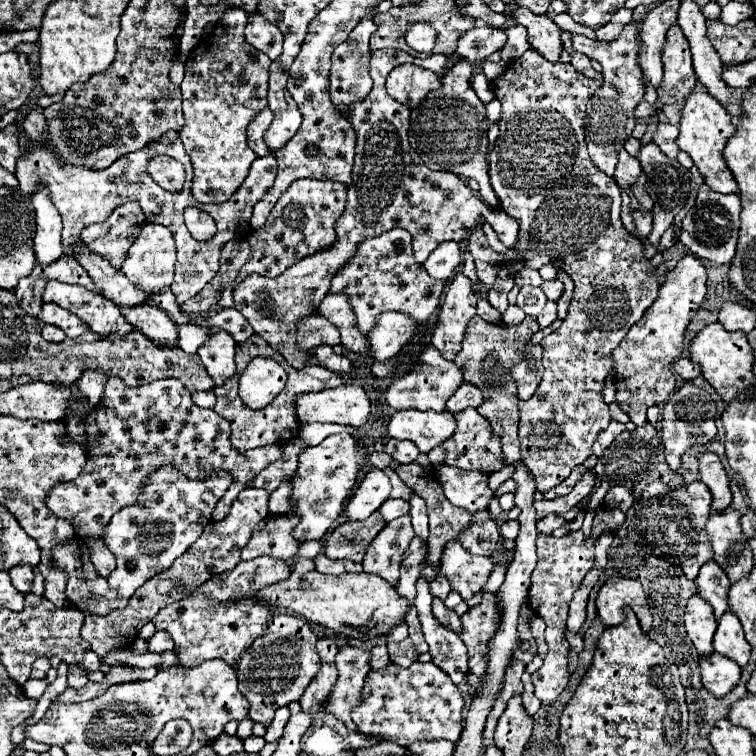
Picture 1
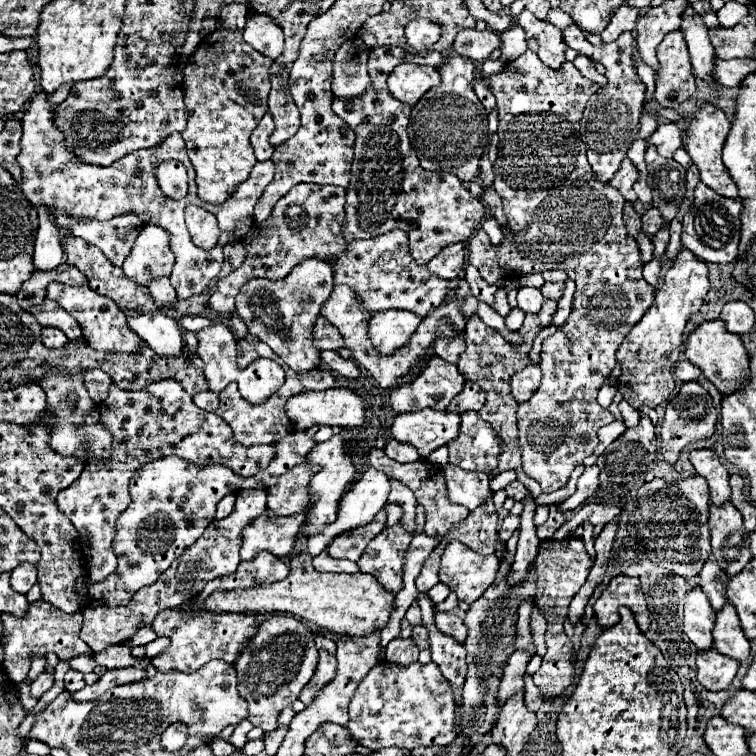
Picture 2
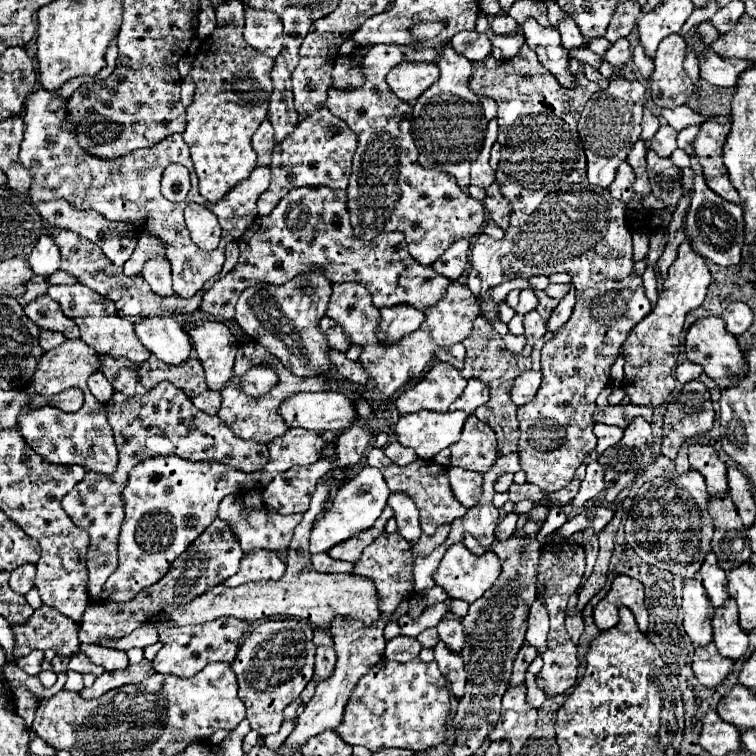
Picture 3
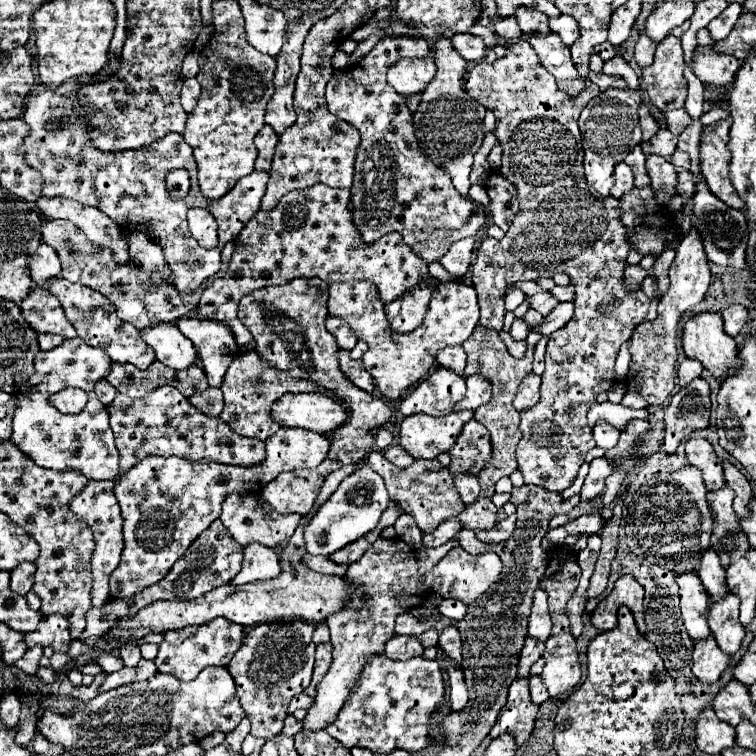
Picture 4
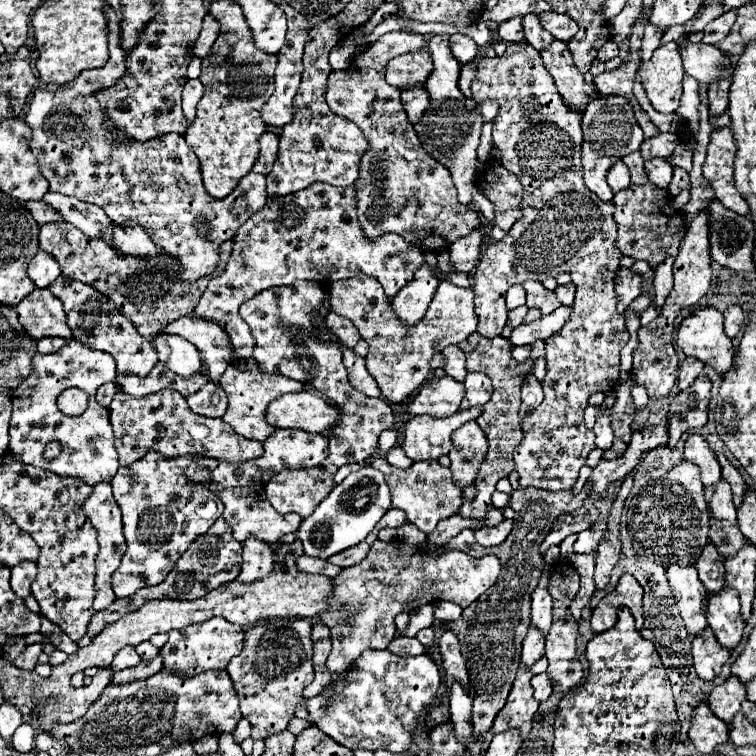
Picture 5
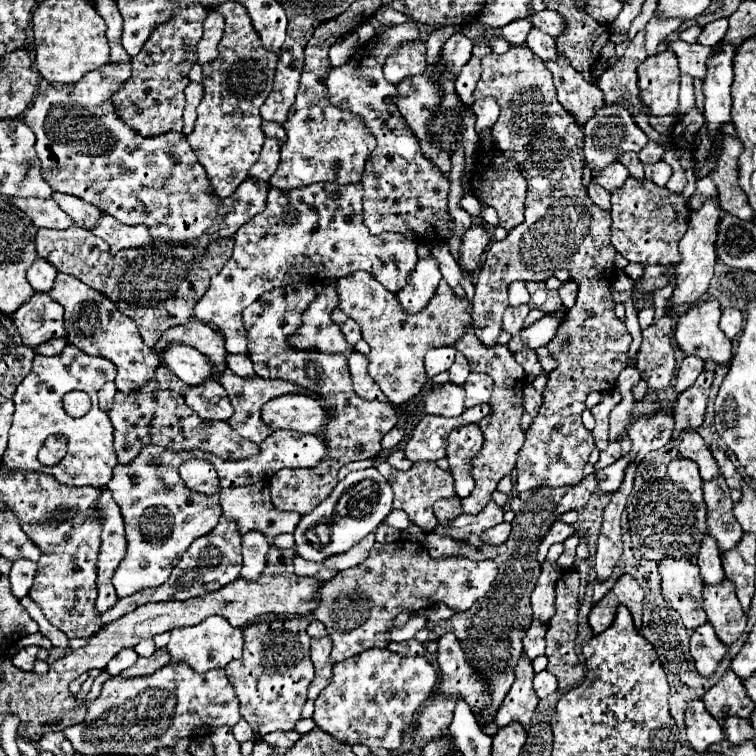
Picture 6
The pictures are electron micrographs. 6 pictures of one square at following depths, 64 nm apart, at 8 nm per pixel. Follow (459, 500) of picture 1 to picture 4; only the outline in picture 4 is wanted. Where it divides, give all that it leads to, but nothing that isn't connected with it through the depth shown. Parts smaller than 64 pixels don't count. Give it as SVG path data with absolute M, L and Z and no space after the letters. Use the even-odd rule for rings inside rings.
M454 476L454 484L460 492L460 498L464 504L472 504L478 498L480 486L478 486L478 478L476 476Z

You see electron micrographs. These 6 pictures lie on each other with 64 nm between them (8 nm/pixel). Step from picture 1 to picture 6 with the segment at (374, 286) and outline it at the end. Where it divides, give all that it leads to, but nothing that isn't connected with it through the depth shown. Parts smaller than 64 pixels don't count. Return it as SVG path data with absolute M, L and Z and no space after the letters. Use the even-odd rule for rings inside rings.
M317 182L308 188L294 188L292 192L280 192L270 186L264 212L256 214L250 222L246 222L236 232L236 244L232 258L224 264L224 268L212 278L208 292L196 304L196 318L214 326L226 342L226 350L234 354L246 354L246 330L242 324L242 310L260 298L264 292L298 282L298 278L308 282L320 282L326 278L342 278L356 270L366 270L374 274L374 278L390 292L398 292L404 288L410 270L416 266L416 242L408 240L400 233L383 232L380 236L372 236L368 228L364 228L363 215L353 210L362 210L364 188L362 184L332 184L332 182Z

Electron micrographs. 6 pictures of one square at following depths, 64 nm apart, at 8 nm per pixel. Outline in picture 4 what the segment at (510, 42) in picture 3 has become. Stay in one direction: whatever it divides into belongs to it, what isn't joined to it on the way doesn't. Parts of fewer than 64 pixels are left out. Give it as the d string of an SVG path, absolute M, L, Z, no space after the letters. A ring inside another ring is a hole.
M475 24L469 31L470 34L480 36L485 45L488 48L492 48L497 45L496 43L496 34L494 34L489 27L481 26L479 24Z

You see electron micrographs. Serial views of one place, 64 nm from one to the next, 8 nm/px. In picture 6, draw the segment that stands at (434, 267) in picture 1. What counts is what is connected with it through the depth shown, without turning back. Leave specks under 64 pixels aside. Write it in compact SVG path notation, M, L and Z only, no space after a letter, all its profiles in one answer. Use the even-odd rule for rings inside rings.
M472 224L472 228L466 232L462 240L462 264L468 270L476 270L482 262L482 254L488 248L490 236L488 230L482 224Z

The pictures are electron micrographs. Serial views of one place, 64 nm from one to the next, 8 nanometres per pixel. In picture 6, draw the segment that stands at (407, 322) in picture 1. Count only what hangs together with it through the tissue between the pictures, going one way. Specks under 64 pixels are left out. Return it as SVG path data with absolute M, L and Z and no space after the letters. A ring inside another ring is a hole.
M434 256L420 258L416 262L416 268L412 270L412 276L408 276L408 286L404 286L396 296L402 304L402 308L408 314L418 314L424 310L424 304L434 296L438 282L442 280L440 266Z

